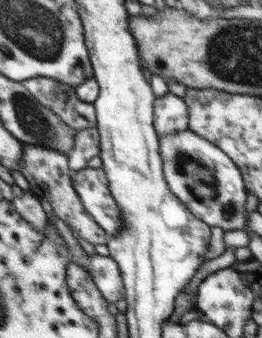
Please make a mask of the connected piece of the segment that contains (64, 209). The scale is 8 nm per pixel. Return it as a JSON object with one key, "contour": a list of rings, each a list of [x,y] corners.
{"contour":[[[23,143],[20,172],[28,180],[29,191],[40,199],[46,199],[54,214],[66,225],[76,231],[82,239],[94,245],[107,245],[108,233],[102,229],[94,218],[84,209],[71,181],[72,171],[69,169],[67,154],[44,149]]]}

